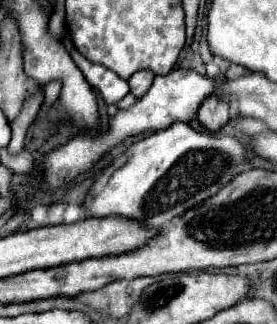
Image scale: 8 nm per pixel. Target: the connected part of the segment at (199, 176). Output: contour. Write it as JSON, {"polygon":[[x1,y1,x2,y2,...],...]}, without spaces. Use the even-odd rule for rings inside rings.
{"polygon":[[178,121,168,129,154,131,116,157,94,181,84,205,90,211,90,217,130,217,140,223,148,223,158,231,170,219,218,193,234,175,240,173,240,167,252,167,248,147,242,145,240,139,232,135,196,131,190,123]]}

